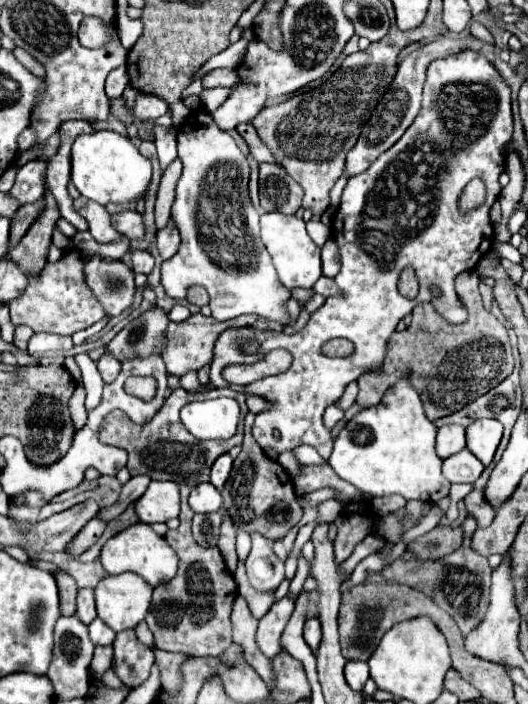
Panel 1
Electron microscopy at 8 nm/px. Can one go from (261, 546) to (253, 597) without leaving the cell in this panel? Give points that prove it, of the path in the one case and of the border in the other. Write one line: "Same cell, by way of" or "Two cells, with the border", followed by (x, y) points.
Two cells, with the border (245, 564), (246, 573), (247, 576), (249, 576), (250, 585), (256, 591), (262, 592), (263, 594), (275, 592)

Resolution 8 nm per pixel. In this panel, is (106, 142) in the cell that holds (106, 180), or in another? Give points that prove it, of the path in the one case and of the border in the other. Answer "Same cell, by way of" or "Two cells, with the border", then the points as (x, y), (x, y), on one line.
Same cell, by way of (102, 161)

